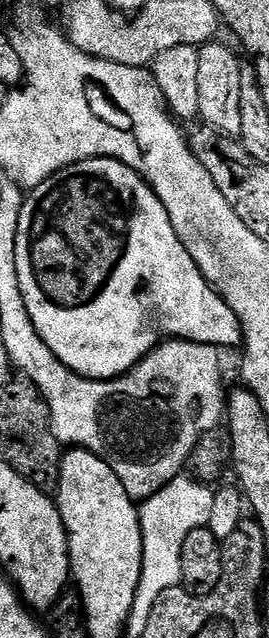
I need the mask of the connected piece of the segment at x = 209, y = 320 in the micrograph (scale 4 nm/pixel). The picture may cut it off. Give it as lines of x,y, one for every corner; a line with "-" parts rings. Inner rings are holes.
95,157
79,161
55,173
46,184
40,186
38,196
40,196
40,202
36,205
36,218
32,221
32,234
28,237
29,243
32,244
28,249
28,261
21,260
18,265
20,290
30,319
36,330
40,332
40,338
48,344
50,351
54,351
56,358
68,369
73,369
79,377
89,377
95,381
108,381
112,377
120,377
123,373
129,373
135,365
140,364
143,357
152,352
157,345
173,339
217,347
236,344
239,346
243,342
244,332
240,329
238,315
234,315
228,302
212,288
211,283
205,279
190,255
190,251
186,251
186,247
178,239
170,215
160,202
160,196
129,165
124,165
113,157

